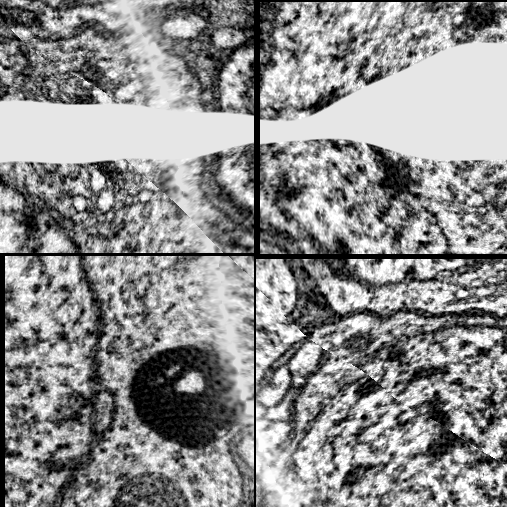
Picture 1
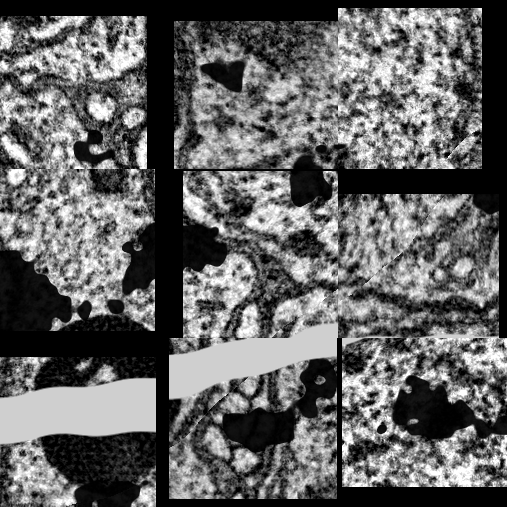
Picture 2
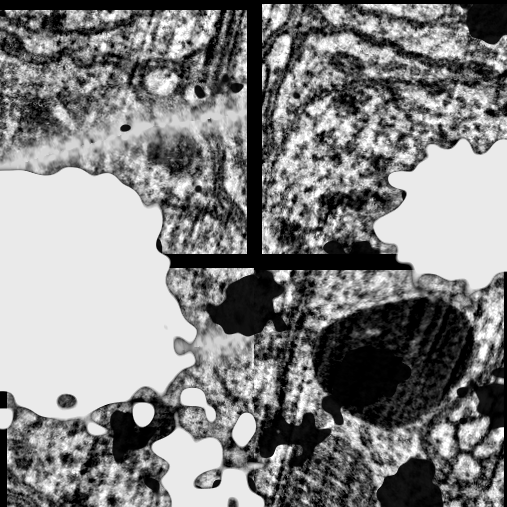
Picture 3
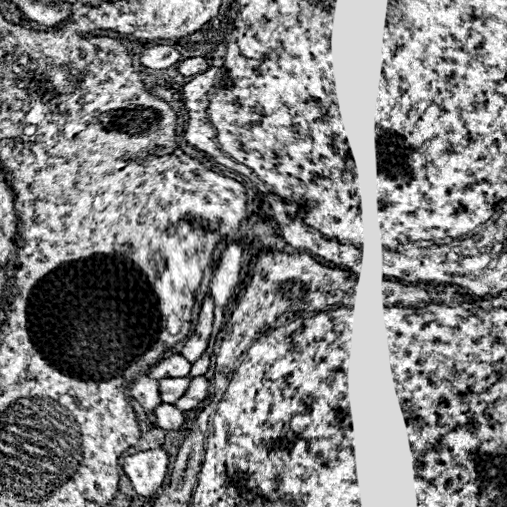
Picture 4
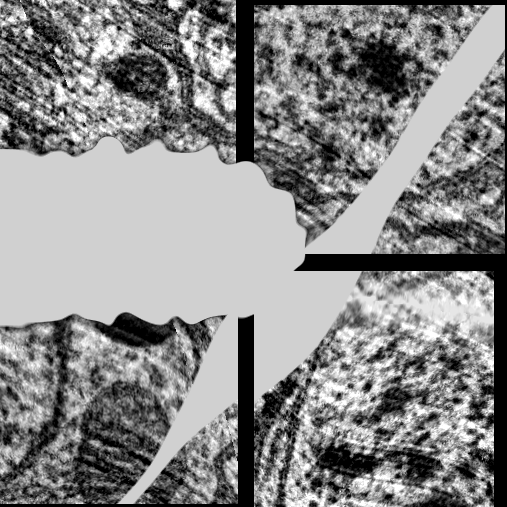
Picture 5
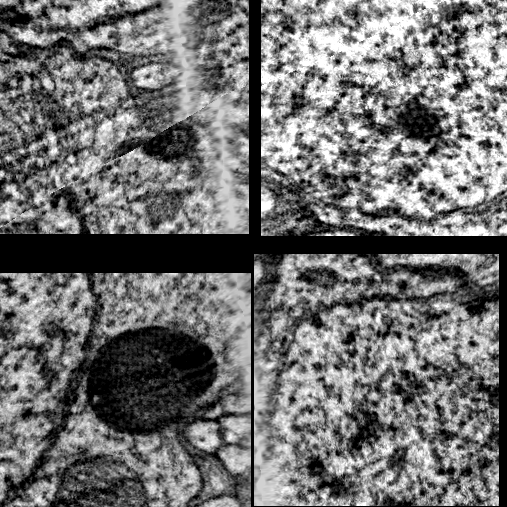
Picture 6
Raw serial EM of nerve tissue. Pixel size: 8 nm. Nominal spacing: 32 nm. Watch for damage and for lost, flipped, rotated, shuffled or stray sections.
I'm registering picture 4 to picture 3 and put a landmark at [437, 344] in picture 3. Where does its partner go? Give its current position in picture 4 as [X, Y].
[127, 310]

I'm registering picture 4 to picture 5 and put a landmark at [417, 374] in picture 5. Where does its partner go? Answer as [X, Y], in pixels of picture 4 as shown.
[306, 415]

